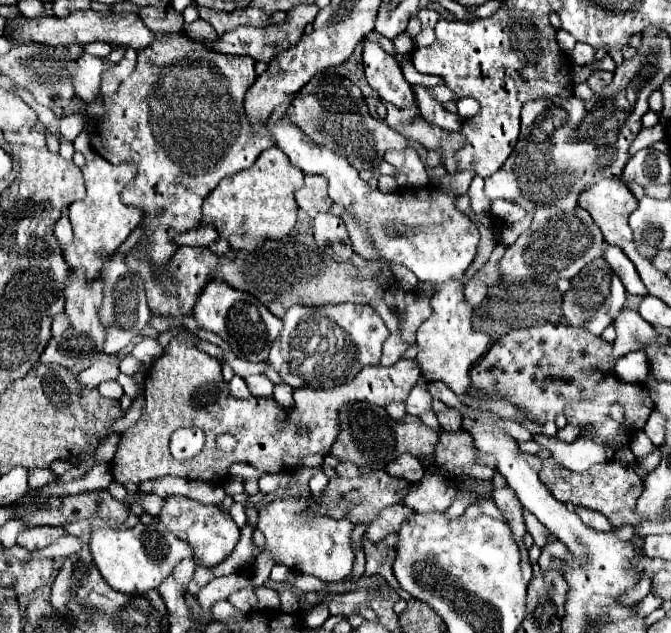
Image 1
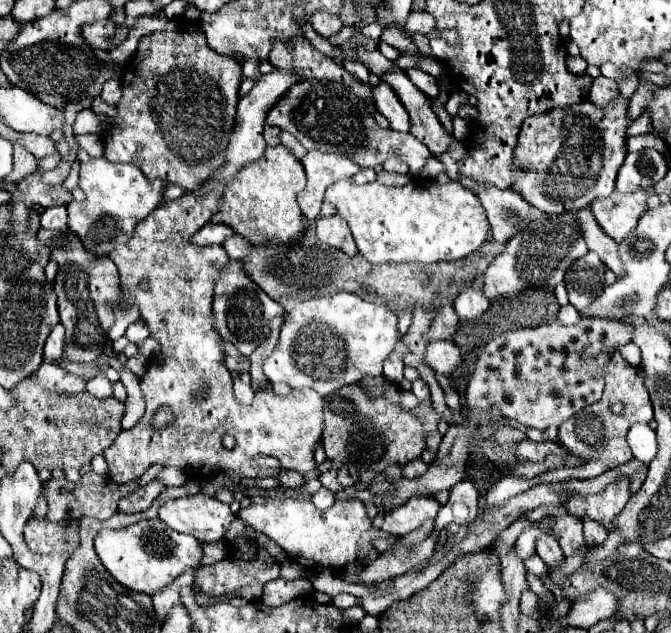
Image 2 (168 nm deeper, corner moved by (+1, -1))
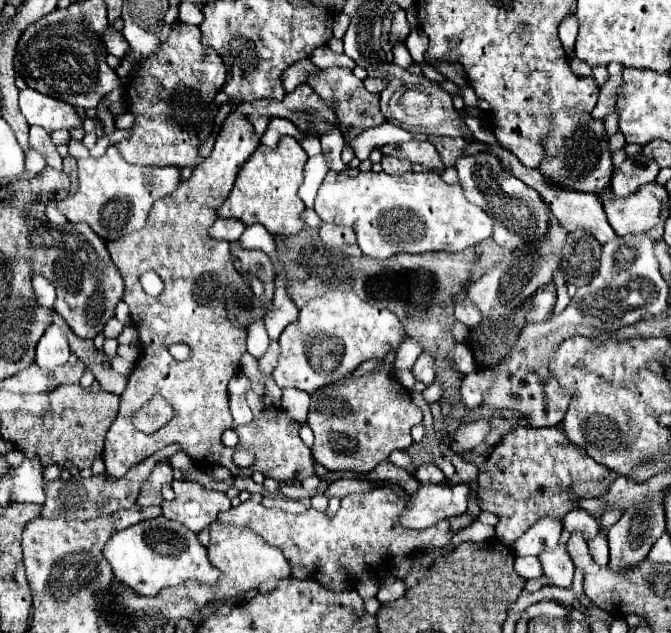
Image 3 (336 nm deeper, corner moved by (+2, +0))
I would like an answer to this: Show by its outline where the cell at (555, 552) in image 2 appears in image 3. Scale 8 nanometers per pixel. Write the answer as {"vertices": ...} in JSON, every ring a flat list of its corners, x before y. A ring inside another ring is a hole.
{"vertices":[[562,544,552,548,552,550,544,550,538,558,540,558,542,572,550,580,550,584,560,586,560,588,568,588,572,584,574,564,572,564,570,554,566,552,566,548]]}

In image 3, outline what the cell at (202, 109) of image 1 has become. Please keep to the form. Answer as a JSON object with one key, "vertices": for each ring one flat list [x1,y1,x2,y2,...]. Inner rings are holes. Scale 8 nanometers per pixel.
{"vertices":[[174,22,168,40,150,62,142,64,138,78,126,88,128,110,136,116,130,138,118,142,120,154,132,164,196,166,198,148,212,134,218,120,214,96,226,82,226,68,218,52,200,42,200,28]]}

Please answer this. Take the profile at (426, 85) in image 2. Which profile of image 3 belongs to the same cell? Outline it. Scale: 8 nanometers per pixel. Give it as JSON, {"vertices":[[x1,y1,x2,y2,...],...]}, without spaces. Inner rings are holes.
{"vertices":[[398,42,398,44,394,44,394,62,396,62,396,66,402,66,402,68,408,68,410,64,412,64,412,56,410,56,410,52,408,52,408,48,406,48,406,44,404,42]]}

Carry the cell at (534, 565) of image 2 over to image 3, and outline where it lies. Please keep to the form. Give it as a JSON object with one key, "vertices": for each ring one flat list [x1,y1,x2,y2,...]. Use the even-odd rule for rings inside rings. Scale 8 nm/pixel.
{"vertices":[[524,556,524,558,516,558,514,564,516,572,524,578,524,580,532,580,532,578,540,578,542,576,542,568,536,556]]}

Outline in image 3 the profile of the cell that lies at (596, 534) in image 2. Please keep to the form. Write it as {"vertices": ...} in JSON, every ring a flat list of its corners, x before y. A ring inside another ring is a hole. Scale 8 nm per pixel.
{"vertices":[[596,534,596,536,588,542,588,546,590,546,590,554,592,554,594,562,596,562,598,566,606,566,606,564,608,564,608,542,606,542,606,538,604,538,602,534]]}

